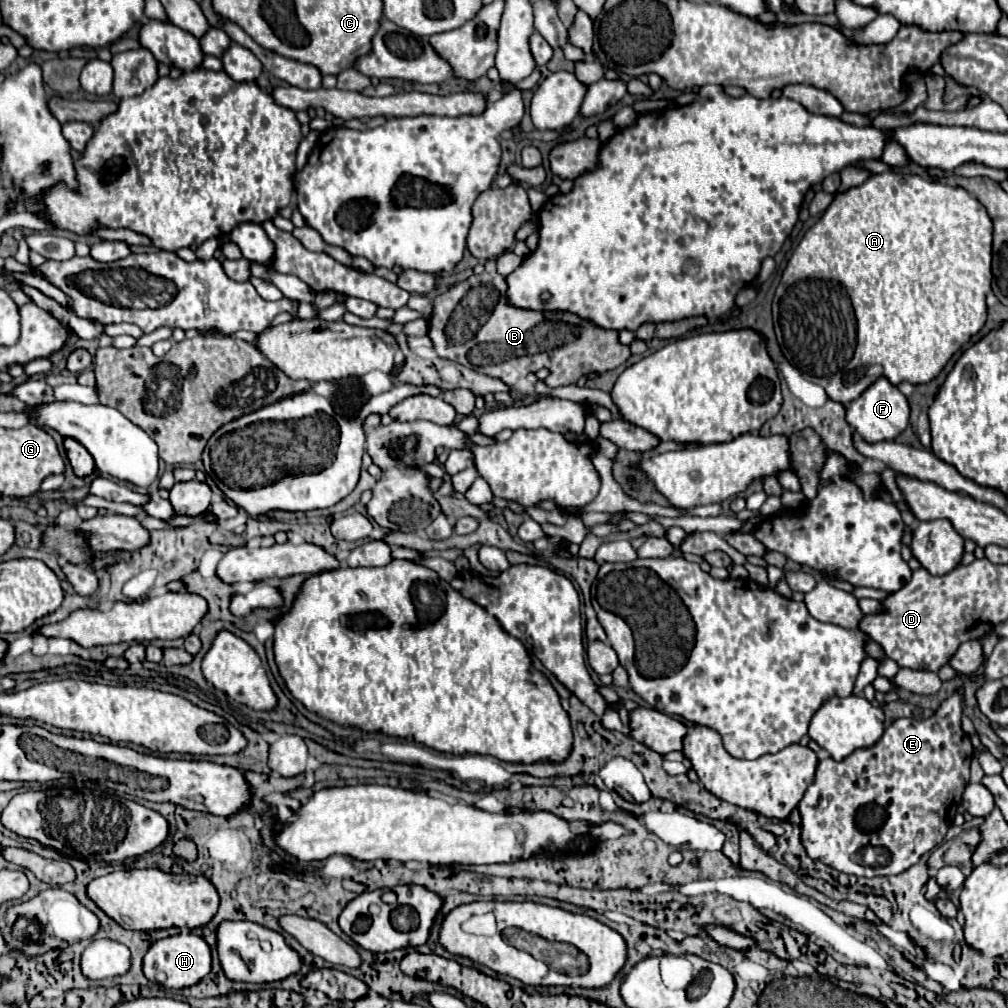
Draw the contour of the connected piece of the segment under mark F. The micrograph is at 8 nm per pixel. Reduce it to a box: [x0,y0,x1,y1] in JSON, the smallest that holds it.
[847,377,909,443]

